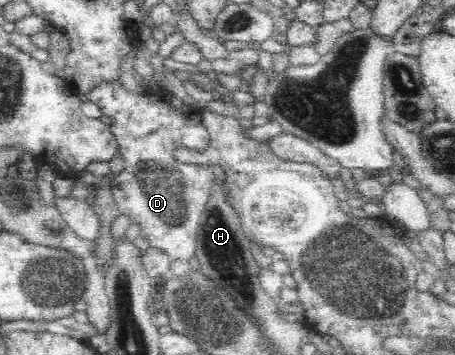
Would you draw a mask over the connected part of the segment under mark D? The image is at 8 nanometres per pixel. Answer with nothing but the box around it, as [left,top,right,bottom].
[86,80,215,263]

